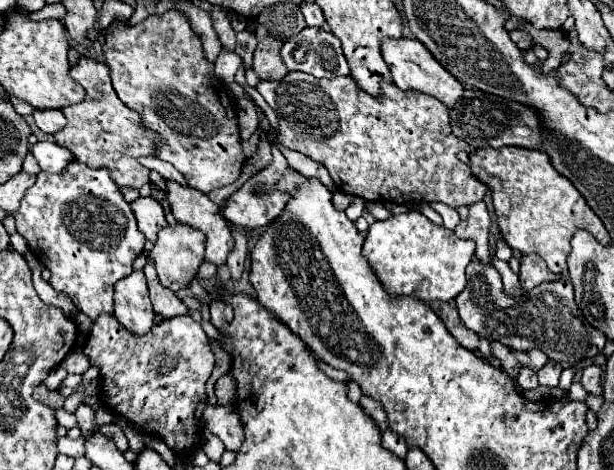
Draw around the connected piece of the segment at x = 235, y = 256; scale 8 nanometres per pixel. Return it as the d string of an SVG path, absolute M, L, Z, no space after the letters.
M229 223L229 229L231 229L235 245L233 245L233 249L231 249L229 257L227 257L227 265L231 269L231 277L239 279L241 273L243 273L243 263L247 259L247 235L245 235L243 229L235 227L233 223Z

